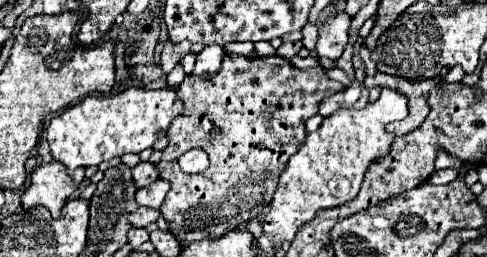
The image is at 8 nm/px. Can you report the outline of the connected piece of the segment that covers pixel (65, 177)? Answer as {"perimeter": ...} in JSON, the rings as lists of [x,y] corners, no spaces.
{"perimeter":[[[50,162],[32,172],[32,182],[22,194],[22,208],[32,210],[44,206],[54,218],[60,216],[62,206],[68,202],[78,184],[68,174],[68,168],[60,162]]]}

